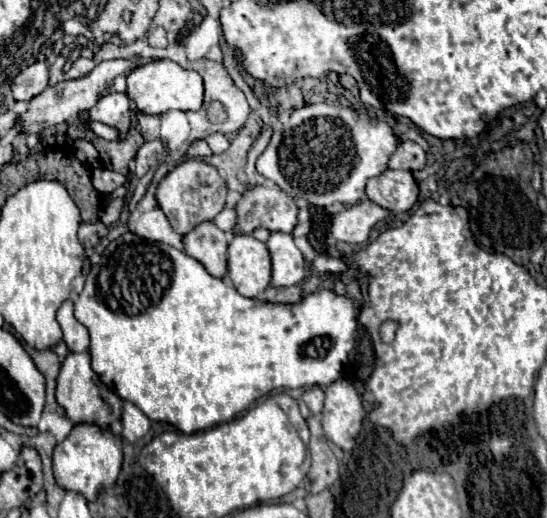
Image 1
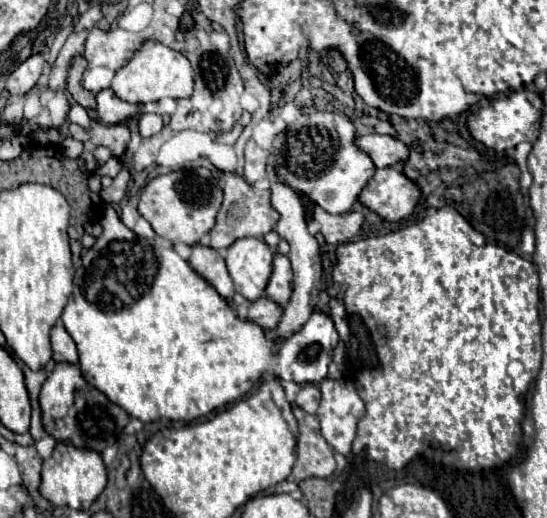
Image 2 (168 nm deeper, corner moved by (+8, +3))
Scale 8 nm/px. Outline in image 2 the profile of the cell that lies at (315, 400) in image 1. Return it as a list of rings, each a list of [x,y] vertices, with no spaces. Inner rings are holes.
[[[312,383],[302,385],[302,389],[296,395],[296,405],[302,407],[306,413],[314,415],[316,409],[318,409],[318,403],[320,403],[320,389],[318,389],[318,385],[312,385]]]

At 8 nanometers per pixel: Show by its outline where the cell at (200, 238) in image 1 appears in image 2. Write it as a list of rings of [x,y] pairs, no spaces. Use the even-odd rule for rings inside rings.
[[[196,245],[192,247],[192,257],[188,263],[200,277],[204,277],[218,291],[220,297],[224,297],[226,301],[234,299],[234,285],[226,269],[224,255],[220,251]]]

